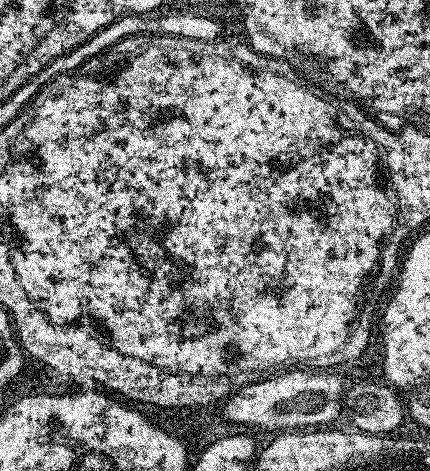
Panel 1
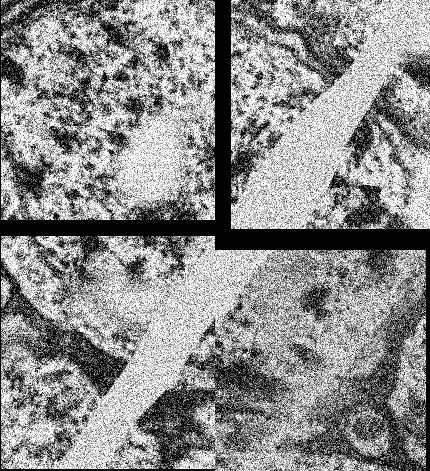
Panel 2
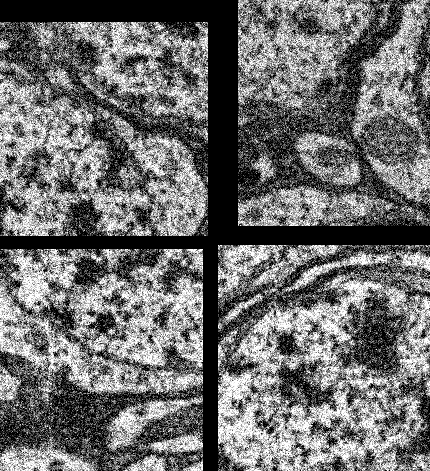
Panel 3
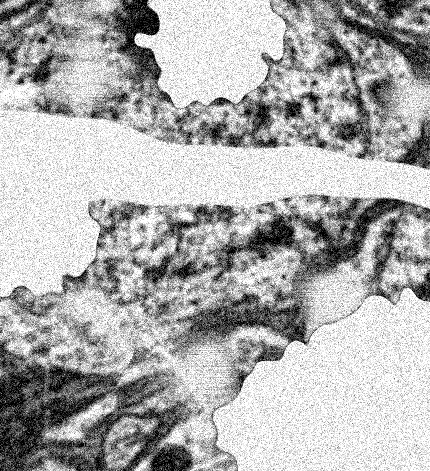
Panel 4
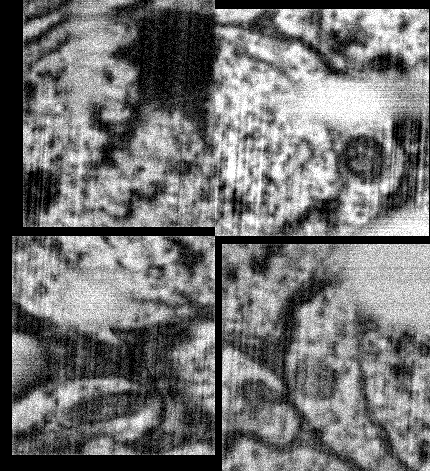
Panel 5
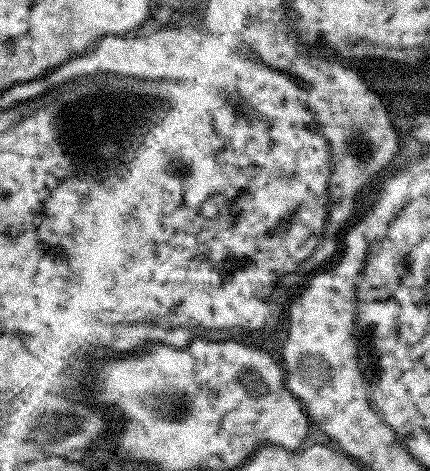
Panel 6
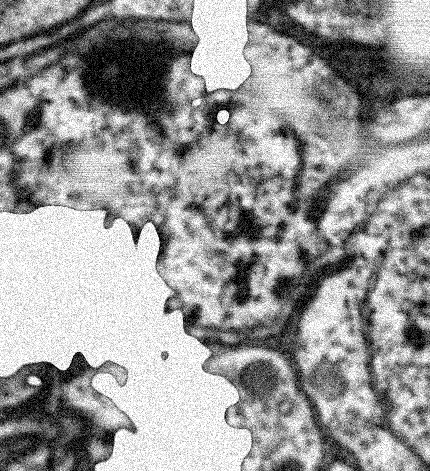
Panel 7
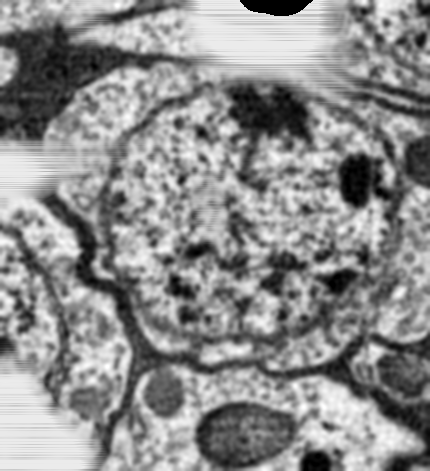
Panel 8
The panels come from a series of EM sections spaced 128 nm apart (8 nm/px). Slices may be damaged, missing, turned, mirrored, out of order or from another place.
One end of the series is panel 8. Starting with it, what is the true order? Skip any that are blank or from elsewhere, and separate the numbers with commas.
8, 7, 6, 5, 4, 3, 2, 1

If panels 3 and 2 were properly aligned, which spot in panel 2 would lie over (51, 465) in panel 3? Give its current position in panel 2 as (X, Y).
(58, 420)

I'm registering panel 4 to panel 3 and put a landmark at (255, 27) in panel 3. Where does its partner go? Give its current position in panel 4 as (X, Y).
(221, 239)

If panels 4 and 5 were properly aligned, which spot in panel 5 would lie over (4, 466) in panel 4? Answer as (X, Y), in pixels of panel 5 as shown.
(17, 432)

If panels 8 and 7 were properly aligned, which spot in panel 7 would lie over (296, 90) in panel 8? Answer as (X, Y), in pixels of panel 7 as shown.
(97, 52)

